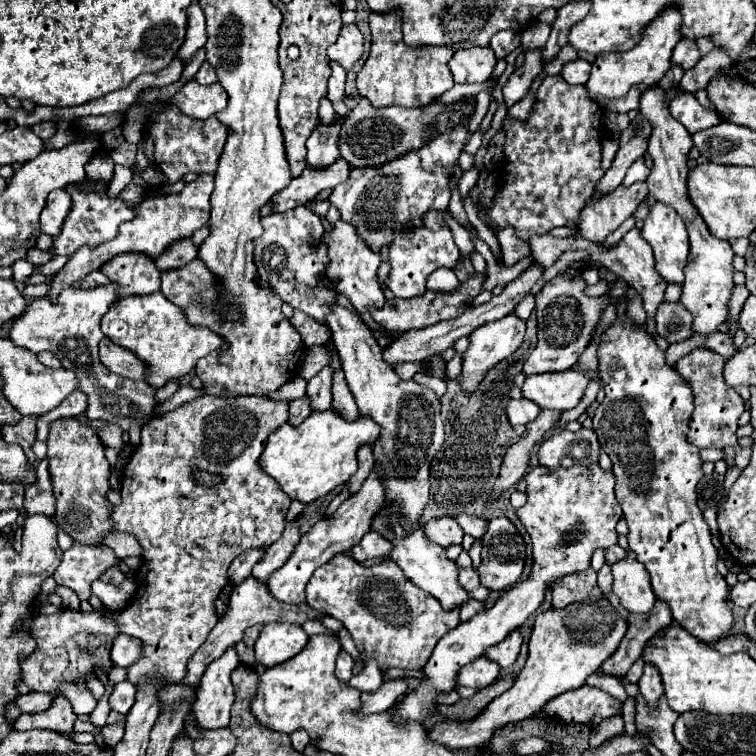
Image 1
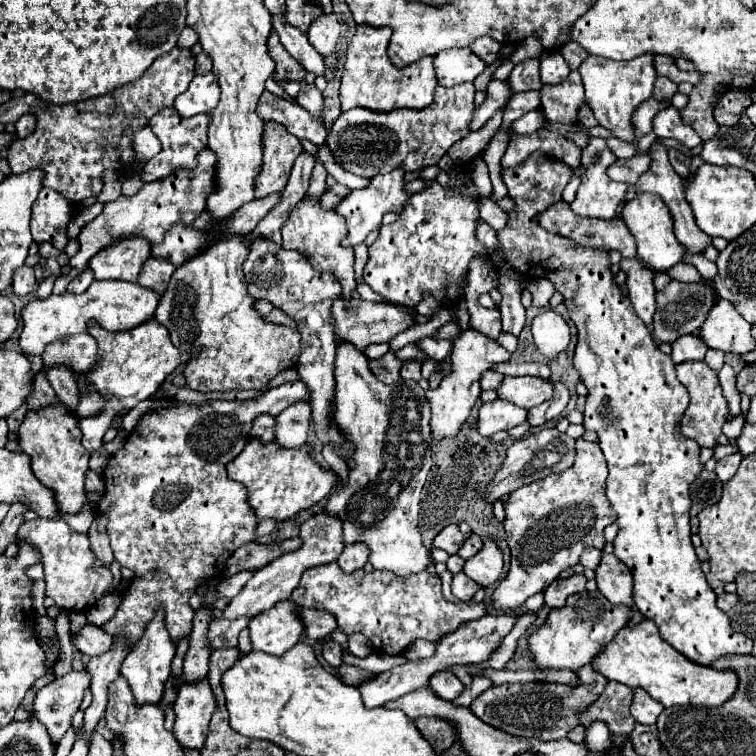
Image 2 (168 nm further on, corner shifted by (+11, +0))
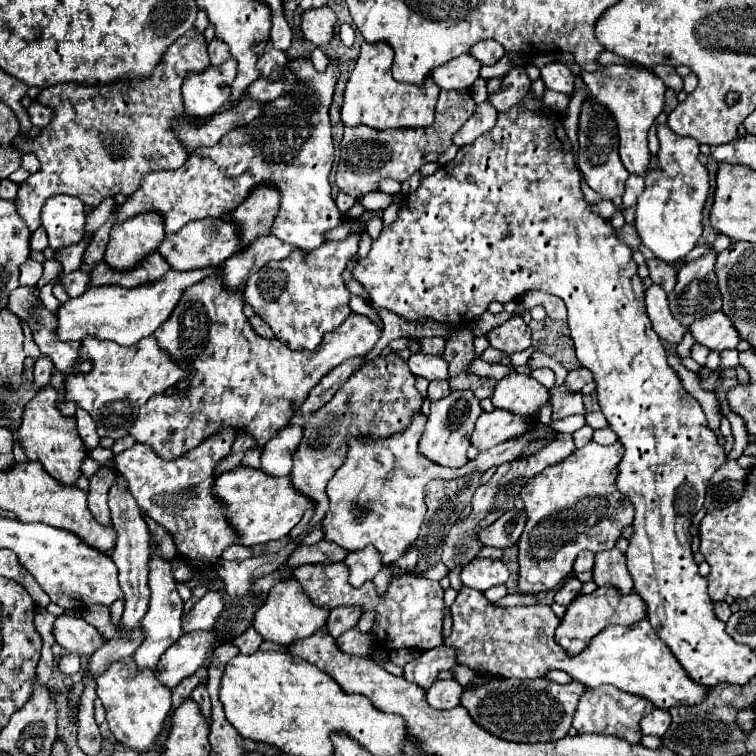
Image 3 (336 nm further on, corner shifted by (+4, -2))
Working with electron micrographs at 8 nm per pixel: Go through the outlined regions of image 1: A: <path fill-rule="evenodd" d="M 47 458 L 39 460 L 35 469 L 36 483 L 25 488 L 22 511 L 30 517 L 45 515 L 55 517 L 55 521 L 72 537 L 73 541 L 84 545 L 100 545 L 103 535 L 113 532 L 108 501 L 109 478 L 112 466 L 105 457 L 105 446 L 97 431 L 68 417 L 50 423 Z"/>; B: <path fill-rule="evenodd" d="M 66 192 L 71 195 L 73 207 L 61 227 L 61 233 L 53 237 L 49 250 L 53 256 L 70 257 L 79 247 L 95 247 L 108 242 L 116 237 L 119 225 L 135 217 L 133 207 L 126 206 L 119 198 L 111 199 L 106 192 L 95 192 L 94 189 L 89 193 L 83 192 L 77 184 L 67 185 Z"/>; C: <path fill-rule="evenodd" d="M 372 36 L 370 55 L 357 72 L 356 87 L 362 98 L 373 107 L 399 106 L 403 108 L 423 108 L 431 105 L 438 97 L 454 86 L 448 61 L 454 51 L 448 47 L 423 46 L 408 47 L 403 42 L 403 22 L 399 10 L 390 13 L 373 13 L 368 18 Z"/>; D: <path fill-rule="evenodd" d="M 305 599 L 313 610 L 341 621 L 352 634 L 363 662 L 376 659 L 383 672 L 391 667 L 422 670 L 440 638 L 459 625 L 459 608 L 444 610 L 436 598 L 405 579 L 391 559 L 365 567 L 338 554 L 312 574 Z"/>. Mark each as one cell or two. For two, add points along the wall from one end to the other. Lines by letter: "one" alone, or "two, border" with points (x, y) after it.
A: two, border (47, 458), (47, 471), (55, 498), (54, 515)
B: one
C: one
D: one

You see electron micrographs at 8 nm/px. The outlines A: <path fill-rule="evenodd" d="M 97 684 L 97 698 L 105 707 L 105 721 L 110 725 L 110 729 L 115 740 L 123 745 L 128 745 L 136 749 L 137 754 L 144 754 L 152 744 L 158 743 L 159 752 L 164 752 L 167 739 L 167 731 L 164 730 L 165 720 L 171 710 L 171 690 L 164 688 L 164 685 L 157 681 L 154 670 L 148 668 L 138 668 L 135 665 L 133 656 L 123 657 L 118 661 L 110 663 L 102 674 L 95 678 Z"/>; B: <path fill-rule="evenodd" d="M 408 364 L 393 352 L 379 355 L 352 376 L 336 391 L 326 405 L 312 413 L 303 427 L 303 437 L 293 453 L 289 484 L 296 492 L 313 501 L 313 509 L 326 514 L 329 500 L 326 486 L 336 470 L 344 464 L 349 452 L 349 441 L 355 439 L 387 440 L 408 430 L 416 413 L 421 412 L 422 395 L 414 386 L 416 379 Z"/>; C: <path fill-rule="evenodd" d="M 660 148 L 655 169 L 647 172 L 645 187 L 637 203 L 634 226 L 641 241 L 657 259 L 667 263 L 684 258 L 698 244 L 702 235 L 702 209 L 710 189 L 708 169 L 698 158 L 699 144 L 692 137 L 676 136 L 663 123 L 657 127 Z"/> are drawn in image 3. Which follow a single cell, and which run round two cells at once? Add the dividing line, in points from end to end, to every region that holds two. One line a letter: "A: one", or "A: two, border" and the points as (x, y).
A: one
B: one
C: one

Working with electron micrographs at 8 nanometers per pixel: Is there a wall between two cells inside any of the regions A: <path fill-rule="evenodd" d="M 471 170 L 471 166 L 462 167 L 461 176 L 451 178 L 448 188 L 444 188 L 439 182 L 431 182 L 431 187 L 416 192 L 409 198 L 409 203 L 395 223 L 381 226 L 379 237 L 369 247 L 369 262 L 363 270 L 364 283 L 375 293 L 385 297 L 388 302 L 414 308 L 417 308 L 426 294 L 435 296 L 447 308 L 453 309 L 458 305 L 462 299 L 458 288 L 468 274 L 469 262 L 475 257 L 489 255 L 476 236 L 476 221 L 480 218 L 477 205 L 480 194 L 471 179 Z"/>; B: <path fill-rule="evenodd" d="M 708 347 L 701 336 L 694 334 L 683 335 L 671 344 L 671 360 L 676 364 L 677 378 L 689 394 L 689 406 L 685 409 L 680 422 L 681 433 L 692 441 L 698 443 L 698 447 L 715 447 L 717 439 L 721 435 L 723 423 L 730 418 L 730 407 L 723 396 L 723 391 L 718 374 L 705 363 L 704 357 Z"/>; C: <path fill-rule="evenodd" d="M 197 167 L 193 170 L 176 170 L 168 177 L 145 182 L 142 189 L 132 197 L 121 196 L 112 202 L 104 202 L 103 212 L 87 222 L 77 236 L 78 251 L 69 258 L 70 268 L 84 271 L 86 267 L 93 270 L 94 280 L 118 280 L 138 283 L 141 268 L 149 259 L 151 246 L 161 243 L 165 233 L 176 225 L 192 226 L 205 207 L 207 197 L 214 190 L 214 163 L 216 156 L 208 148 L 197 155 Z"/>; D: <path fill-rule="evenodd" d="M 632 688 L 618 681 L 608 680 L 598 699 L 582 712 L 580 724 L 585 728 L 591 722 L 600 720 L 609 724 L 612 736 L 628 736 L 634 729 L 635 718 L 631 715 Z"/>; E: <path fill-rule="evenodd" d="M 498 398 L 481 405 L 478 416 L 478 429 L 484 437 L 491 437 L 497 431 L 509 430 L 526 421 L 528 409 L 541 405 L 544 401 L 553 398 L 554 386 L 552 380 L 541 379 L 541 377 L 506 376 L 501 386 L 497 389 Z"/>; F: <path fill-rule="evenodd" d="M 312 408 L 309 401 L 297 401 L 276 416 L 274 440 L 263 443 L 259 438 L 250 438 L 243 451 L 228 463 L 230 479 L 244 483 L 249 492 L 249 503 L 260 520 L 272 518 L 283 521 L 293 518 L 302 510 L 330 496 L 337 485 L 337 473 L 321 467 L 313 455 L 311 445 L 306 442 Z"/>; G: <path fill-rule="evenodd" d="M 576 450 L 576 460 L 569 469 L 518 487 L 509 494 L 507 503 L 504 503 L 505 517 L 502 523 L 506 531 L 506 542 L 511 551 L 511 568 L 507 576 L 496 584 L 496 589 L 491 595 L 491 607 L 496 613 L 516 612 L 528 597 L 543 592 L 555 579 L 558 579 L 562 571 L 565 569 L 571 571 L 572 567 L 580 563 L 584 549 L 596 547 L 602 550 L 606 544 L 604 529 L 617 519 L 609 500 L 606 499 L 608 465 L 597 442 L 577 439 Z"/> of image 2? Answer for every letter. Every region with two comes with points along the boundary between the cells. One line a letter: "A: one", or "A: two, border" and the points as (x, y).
A: one
B: two, border (703, 360), (691, 359), (676, 364)
C: two, border (150, 246), (141, 237), (127, 237), (106, 246), (88, 262), (88, 266)
D: one
E: two, border (498, 398), (509, 400), (527, 410)
F: two, border (274, 440), (285, 447), (299, 446), (305, 442)
G: one

